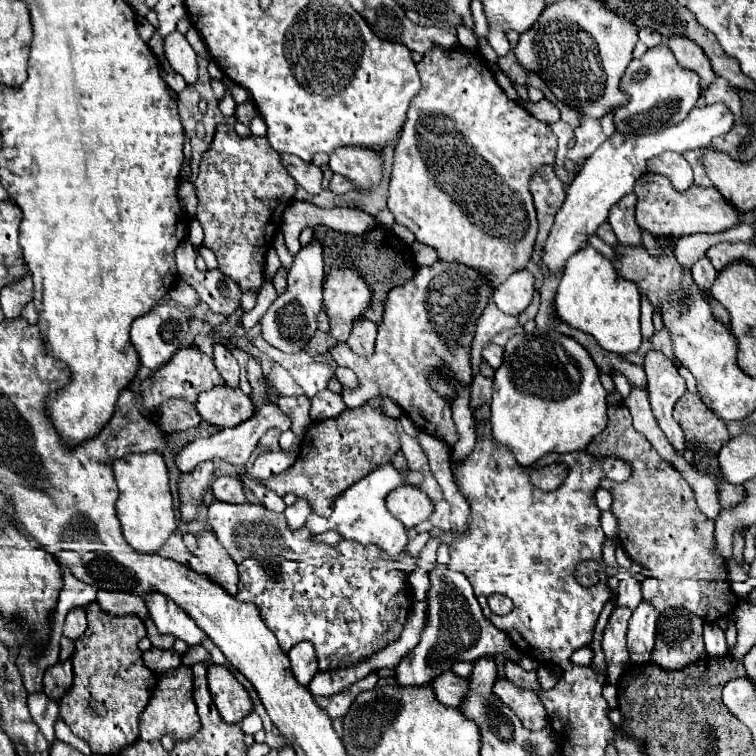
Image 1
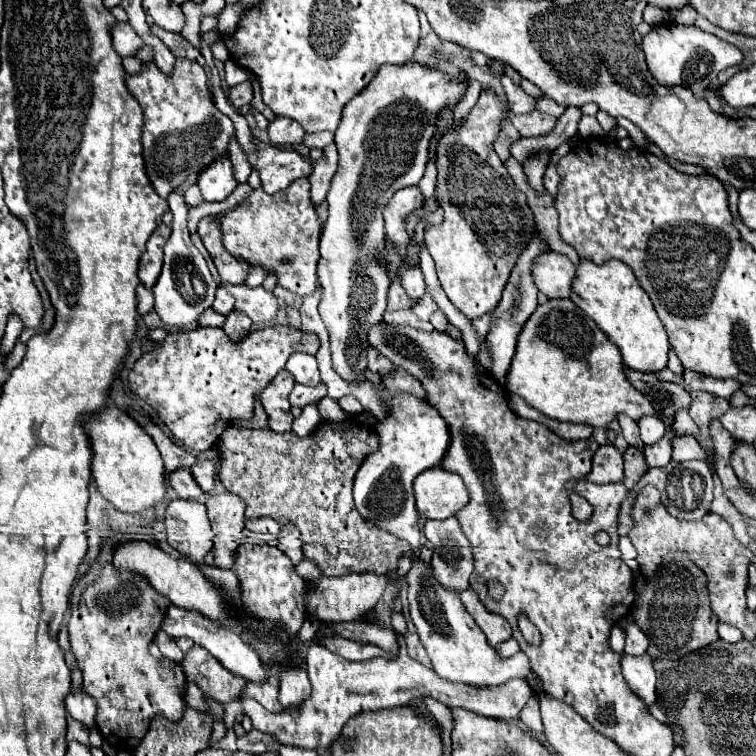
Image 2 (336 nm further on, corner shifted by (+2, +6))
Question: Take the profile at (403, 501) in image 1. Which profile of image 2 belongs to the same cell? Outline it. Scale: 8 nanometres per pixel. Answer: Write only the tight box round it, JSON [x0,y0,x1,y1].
[414,466,468,520]

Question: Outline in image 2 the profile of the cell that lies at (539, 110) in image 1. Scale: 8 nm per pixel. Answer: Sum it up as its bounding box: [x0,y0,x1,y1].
[500,74,536,114]

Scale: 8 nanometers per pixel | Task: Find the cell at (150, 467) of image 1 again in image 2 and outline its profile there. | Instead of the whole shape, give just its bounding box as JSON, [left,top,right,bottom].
[84,406,168,514]

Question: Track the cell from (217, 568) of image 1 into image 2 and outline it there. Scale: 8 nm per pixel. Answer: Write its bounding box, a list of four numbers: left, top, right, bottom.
[204,494,244,570]

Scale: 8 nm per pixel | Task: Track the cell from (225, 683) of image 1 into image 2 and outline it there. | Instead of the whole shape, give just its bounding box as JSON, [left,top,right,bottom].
[182,646,246,704]

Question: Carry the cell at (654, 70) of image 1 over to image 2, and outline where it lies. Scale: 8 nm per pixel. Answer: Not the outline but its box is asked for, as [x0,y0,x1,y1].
[642,26,742,98]

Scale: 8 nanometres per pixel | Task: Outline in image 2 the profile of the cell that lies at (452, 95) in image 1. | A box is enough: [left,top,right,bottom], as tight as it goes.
[424,88,534,320]

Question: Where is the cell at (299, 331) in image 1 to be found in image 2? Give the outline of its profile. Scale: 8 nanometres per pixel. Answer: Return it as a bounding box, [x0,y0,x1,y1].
[310,144,338,208]

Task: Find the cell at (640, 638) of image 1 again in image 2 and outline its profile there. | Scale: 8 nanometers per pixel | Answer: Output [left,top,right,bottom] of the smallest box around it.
[624,622,648,656]

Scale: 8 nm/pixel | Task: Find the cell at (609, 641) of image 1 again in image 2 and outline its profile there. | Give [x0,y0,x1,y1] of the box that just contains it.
[620,654,656,706]

